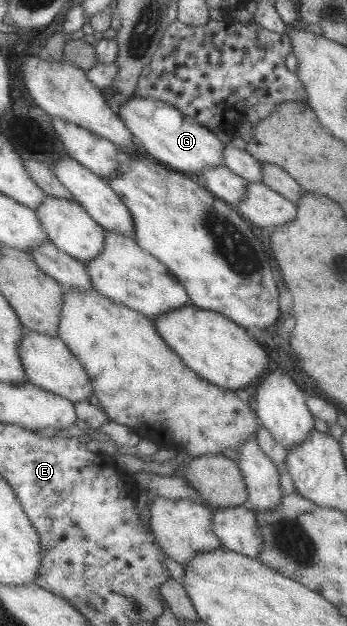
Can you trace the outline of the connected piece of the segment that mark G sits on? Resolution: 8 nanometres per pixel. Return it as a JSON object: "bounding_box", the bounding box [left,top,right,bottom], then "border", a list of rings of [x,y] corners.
{"bounding_box":[119,96,224,172],"border":[[[132,96],[119,108],[119,116],[136,138],[140,154],[154,156],[178,172],[200,172],[208,166],[224,166],[224,146],[222,140],[198,123],[194,118],[186,117],[175,106],[150,98]]]}

